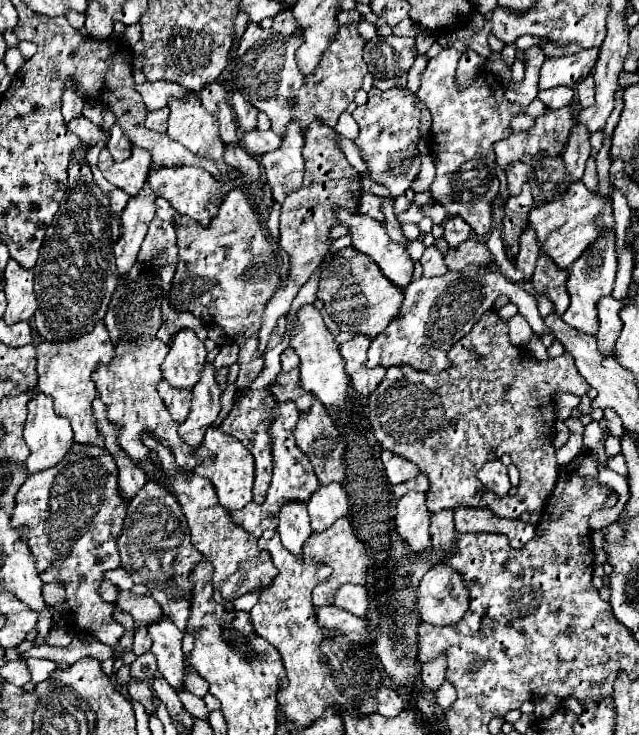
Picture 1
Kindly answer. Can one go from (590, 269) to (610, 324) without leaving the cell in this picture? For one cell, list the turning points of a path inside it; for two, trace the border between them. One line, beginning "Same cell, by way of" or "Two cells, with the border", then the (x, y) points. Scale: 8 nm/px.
Two cells, with the border (595, 336), (595, 333), (597, 332), (599, 326), (597, 317), (597, 303), (599, 302), (599, 299), (611, 296)

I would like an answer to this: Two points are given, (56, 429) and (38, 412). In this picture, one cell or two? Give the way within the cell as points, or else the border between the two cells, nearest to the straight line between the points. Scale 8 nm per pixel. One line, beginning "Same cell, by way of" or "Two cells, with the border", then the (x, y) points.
Same cell, by way of (43, 424)

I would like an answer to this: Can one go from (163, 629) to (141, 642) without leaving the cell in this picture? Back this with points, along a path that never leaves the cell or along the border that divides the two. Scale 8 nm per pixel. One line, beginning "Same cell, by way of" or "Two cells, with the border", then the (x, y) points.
Two cells, with the border (146, 626), (147, 633), (149, 634), (149, 637), (152, 641), (152, 647), (150, 651)

